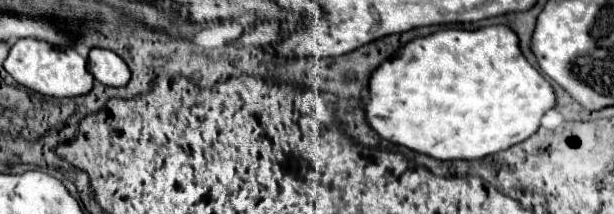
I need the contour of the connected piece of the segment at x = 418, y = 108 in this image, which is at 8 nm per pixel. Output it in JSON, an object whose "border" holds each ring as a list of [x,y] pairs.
{"border":[[[491,25],[475,31],[441,29],[409,41],[397,57],[385,61],[369,79],[369,95],[365,103],[367,119],[383,139],[435,159],[481,159],[509,149],[529,139],[541,127],[541,117],[557,103],[555,89],[525,59],[517,33],[507,25]]]}

